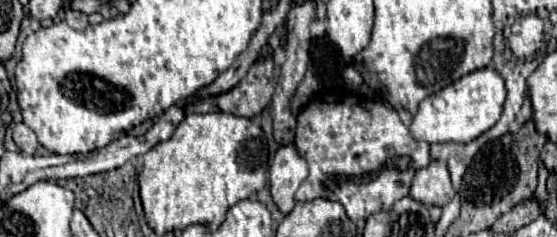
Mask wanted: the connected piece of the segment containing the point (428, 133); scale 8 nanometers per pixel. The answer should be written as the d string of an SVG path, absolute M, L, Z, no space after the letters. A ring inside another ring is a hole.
M484 67L478 71L472 71L470 75L464 75L456 83L444 87L436 95L426 97L418 113L412 119L410 131L414 139L426 141L426 143L470 143L478 135L486 133L490 127L496 125L504 111L504 101L506 101L506 83L498 71L492 67Z

